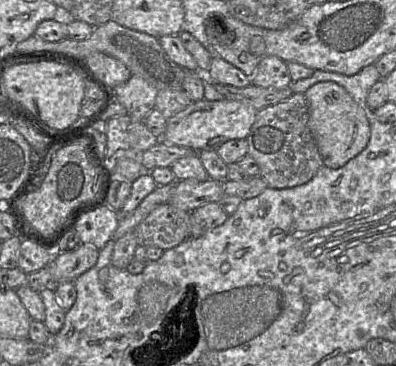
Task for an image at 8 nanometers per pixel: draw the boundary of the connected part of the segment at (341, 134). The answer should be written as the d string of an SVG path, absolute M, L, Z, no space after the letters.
M333 81L318 82L304 93L304 97L309 109L309 128L323 165L331 169L340 168L367 146L370 138L369 121L364 110L342 86Z

